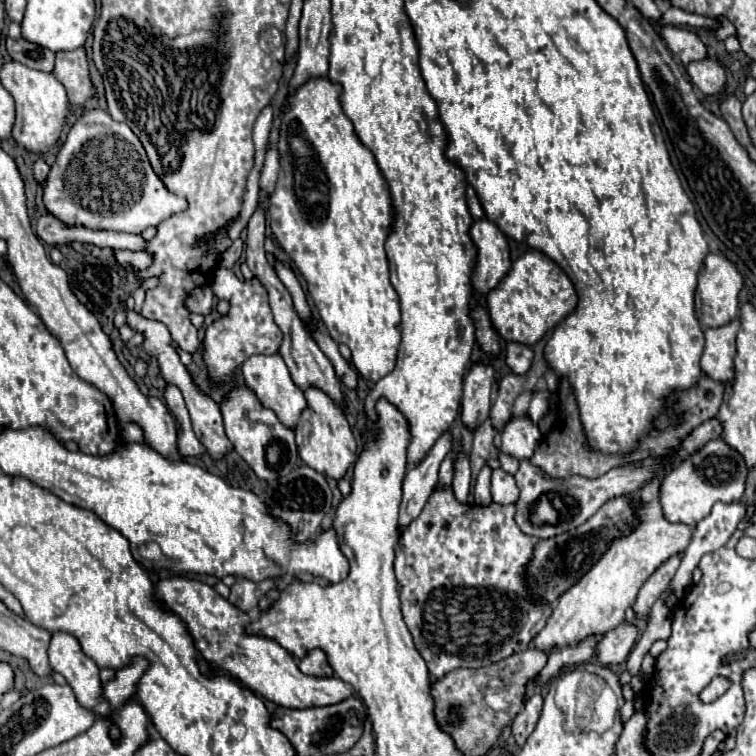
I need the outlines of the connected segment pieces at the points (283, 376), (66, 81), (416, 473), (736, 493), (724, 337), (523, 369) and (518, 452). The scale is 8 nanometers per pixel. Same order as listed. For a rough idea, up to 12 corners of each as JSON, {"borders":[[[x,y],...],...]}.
{"borders":[[[253,355],[245,383],[295,427],[307,401],[281,355]],[[83,47],[57,53],[53,77],[73,105],[93,95]],[[443,433],[403,479],[401,529],[421,513],[437,485],[441,461],[451,451]],[[721,439],[665,475],[671,523],[695,527],[717,501],[739,501],[747,467]],[[741,321],[705,329],[701,369],[715,381],[733,379]],[[507,343],[507,365],[525,375],[533,361],[531,347]],[[527,415],[501,433],[501,451],[529,459],[541,431]]]}

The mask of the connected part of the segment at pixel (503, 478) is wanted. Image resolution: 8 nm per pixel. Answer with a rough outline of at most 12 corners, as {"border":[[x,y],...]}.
{"border":[[503,469],[491,477],[495,503],[509,505],[519,499],[515,477]]}

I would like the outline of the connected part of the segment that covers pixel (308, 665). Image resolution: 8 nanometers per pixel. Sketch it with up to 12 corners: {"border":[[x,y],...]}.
{"border":[[321,649],[311,651],[299,669],[305,675],[331,677],[333,669]]}

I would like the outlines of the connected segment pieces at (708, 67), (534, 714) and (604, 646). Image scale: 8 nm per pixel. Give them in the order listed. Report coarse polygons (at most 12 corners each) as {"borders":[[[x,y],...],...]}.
{"borders":[[[713,59],[693,61],[685,69],[705,95],[725,87],[727,73]],[[543,697],[527,699],[511,731],[519,747],[533,733],[541,715]],[[629,621],[605,633],[597,645],[603,665],[627,659],[637,641]]]}

